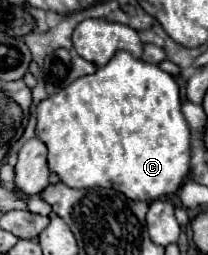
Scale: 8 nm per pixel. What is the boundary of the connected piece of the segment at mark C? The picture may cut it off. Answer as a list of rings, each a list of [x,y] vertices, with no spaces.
[[[117,52],[105,66],[97,68],[95,74],[91,76],[83,76],[83,78],[77,78],[75,82],[71,82],[67,88],[63,88],[61,92],[41,100],[37,104],[37,138],[43,140],[43,144],[47,146],[49,150],[49,156],[47,156],[47,164],[49,164],[49,170],[53,174],[59,176],[59,180],[69,186],[69,188],[111,188],[111,190],[117,190],[117,192],[123,192],[129,200],[143,200],[143,202],[153,202],[161,196],[167,196],[167,194],[173,194],[179,190],[179,186],[183,184],[187,172],[189,172],[189,126],[187,126],[187,120],[181,112],[181,98],[179,98],[179,86],[177,82],[173,80],[173,76],[169,76],[167,72],[163,72],[159,66],[155,64],[149,64],[149,62],[143,62],[143,60],[137,60],[133,58],[129,52]]]

